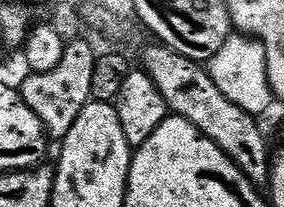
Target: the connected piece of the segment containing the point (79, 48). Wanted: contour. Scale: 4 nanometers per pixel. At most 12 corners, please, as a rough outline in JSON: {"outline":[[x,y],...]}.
{"outline":[[64,49],[54,70],[25,75],[18,91],[53,141],[92,100],[97,49]]}

